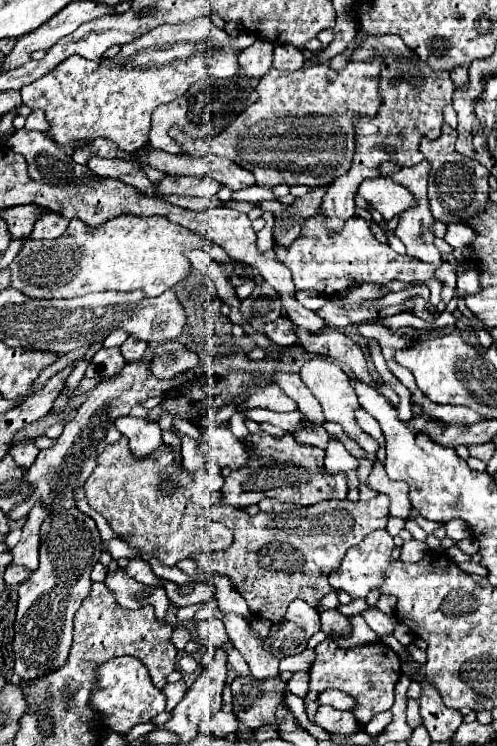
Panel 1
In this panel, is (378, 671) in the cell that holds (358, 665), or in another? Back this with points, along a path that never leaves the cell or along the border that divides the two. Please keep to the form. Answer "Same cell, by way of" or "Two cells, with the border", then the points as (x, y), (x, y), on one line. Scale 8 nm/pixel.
Same cell, by way of (368, 665)

